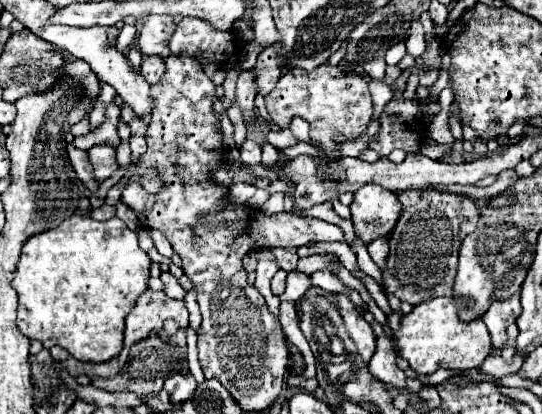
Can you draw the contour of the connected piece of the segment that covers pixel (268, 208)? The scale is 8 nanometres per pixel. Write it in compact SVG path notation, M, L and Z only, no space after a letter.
M273 194L261 208L265 214L277 214L283 210L283 194Z

